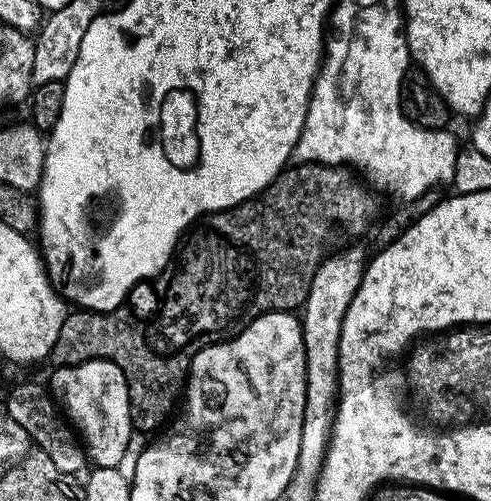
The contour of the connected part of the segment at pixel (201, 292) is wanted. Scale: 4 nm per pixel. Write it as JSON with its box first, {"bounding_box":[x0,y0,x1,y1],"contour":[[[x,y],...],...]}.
{"bounding_box":[49,164,380,431],"contour":[[[318,164],[288,165],[271,181],[269,186],[261,191],[261,193],[255,195],[255,197],[245,200],[240,206],[231,206],[228,210],[217,210],[213,214],[206,215],[206,217],[196,221],[190,227],[189,233],[182,239],[178,250],[172,255],[171,261],[167,263],[162,273],[156,275],[153,282],[153,285],[155,285],[153,298],[148,300],[145,306],[146,312],[133,312],[126,305],[118,306],[117,309],[108,312],[84,310],[82,308],[72,309],[68,313],[66,320],[61,324],[61,332],[57,332],[57,340],[53,344],[49,355],[50,361],[55,361],[54,365],[56,367],[79,366],[82,362],[92,362],[98,358],[106,358],[116,362],[118,367],[121,368],[122,375],[125,376],[127,391],[129,392],[132,427],[136,431],[157,429],[166,420],[167,413],[172,410],[178,394],[180,397],[186,380],[190,375],[192,361],[199,350],[202,350],[212,342],[226,341],[229,338],[235,337],[253,319],[261,314],[268,314],[270,310],[298,311],[303,303],[306,302],[307,293],[313,284],[313,276],[328,253],[327,241],[330,240],[335,226],[340,226],[347,234],[363,234],[367,229],[369,229],[368,231],[372,229],[373,223],[380,217],[379,202],[375,199],[377,194],[374,189],[368,188],[362,181],[359,183],[355,177],[357,177],[356,171],[345,166],[320,166]]]}

